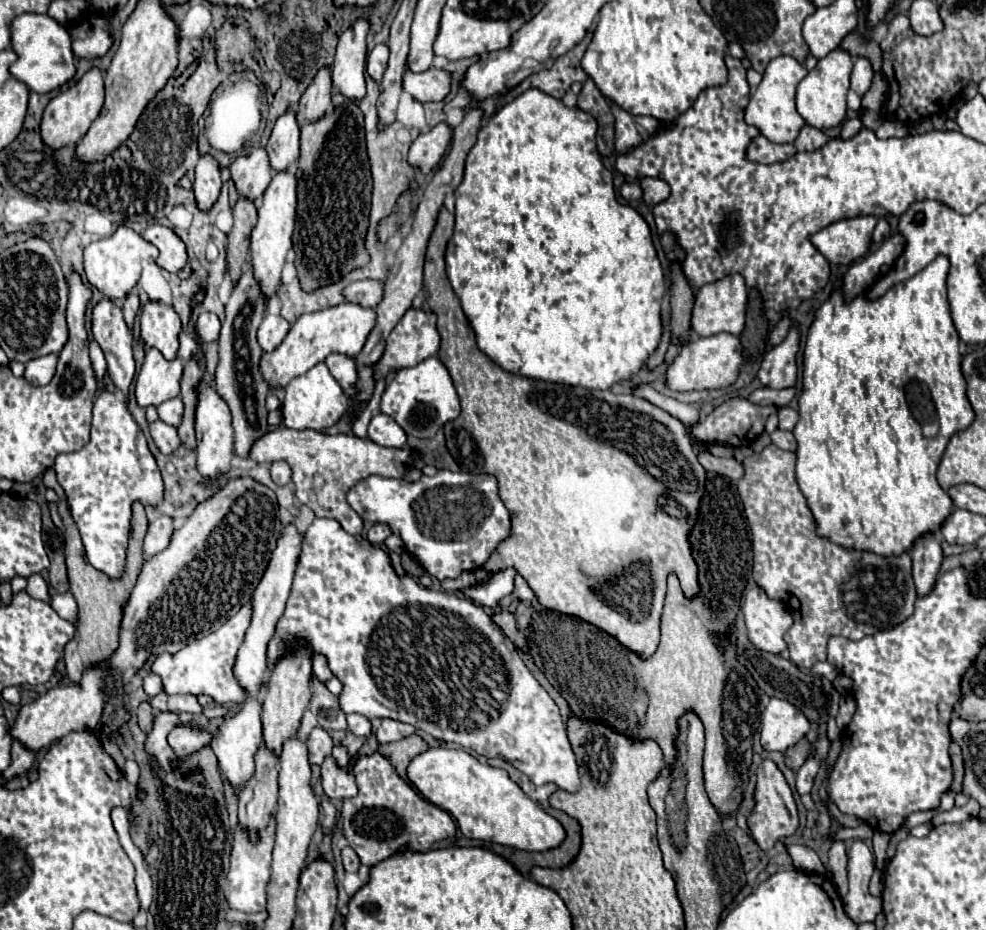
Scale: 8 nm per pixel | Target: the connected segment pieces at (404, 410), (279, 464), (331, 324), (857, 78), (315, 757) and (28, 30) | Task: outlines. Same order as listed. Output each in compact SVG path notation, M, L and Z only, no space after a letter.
M429 357L415 367L403 367L395 373L381 397L381 413L393 417L399 427L413 437L431 439L445 421L459 415L459 397L449 371L439 357Z
M273 461L273 467L271 467L271 479L277 483L277 485L287 485L291 481L291 469L285 461Z
M341 303L323 311L305 313L297 319L297 323L289 329L283 343L273 349L271 353L261 355L259 371L269 385L273 387L285 387L293 377L303 375L307 369L317 365L319 361L325 361L331 353L341 353L347 357L357 357L357 353L363 349L367 335L371 333L375 325L375 311L373 309L361 309L359 305Z
M857 57L853 73L851 73L849 95L847 95L847 107L849 109L853 109L853 111L861 109L861 99L867 93L867 89L871 87L871 79L873 79L871 61L867 57Z
M315 727L307 737L307 745L309 745L309 761L315 765L321 765L325 761L325 757L331 755L333 739L329 737L329 733L325 729Z
M23 13L15 17L11 21L11 49L17 53L17 61L9 67L9 73L35 93L49 93L75 75L69 33L49 15Z

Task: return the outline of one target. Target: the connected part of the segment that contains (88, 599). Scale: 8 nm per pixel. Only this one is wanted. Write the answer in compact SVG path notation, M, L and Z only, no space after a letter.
M139 501L133 503L133 517L131 517L131 531L129 531L129 549L127 549L127 563L123 577L111 579L103 571L97 571L85 555L81 545L79 531L75 529L75 535L65 535L65 543L73 547L65 547L65 557L67 557L67 573L69 573L69 589L77 599L77 623L75 623L75 635L73 639L65 645L65 667L67 675L71 681L79 681L81 673L85 667L103 661L117 649L117 637L119 637L119 625L121 625L121 609L129 597L129 589L135 585L137 575L143 565L143 537L147 529L147 515L145 509Z

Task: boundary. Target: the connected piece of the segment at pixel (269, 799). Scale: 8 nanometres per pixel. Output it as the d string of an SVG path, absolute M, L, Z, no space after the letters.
M261 745L255 753L255 773L239 793L239 823L257 831L277 807L277 755Z

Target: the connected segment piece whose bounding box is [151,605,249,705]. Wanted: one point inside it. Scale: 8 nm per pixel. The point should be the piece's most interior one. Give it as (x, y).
(205, 668)

